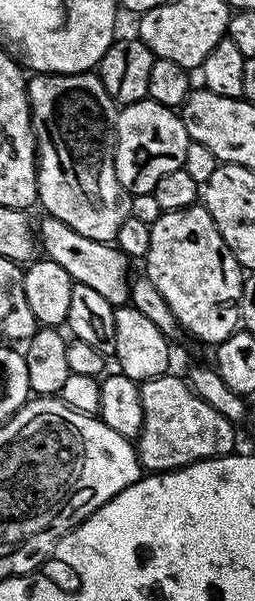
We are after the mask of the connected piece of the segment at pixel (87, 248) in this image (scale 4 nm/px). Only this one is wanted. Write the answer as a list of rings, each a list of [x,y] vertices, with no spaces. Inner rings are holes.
[[[45,214],[42,215],[41,228],[39,224],[39,248],[44,259],[59,262],[63,270],[73,279],[74,284],[91,286],[100,296],[107,298],[107,302],[114,306],[125,306],[130,303],[129,276],[130,257],[121,253],[116,243],[104,244],[95,242],[91,238],[83,238],[83,234],[75,234],[67,222],[59,222],[59,218]]]

